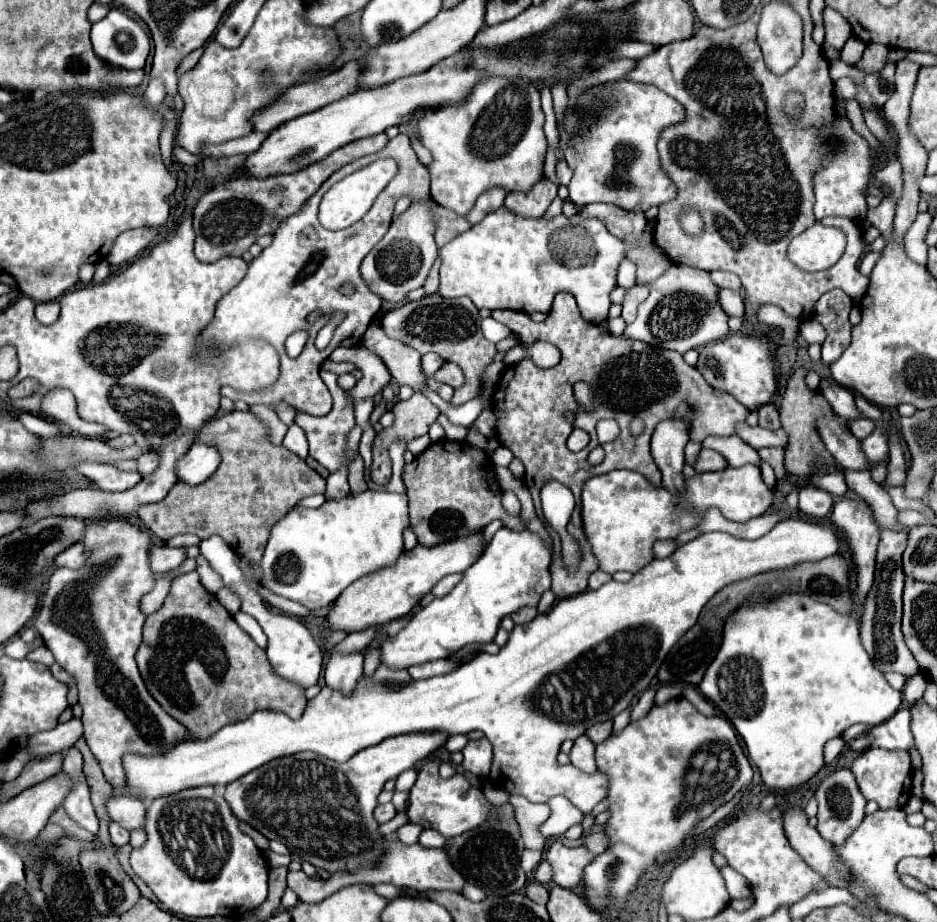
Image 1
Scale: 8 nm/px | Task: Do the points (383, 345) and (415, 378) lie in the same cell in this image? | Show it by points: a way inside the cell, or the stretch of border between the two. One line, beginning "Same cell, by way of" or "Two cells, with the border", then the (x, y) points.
Same cell, by way of (403, 360)

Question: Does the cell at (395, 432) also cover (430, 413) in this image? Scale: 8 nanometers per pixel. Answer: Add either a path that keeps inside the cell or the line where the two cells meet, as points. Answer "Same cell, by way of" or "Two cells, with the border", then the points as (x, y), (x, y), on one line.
Same cell, by way of (412, 426)

